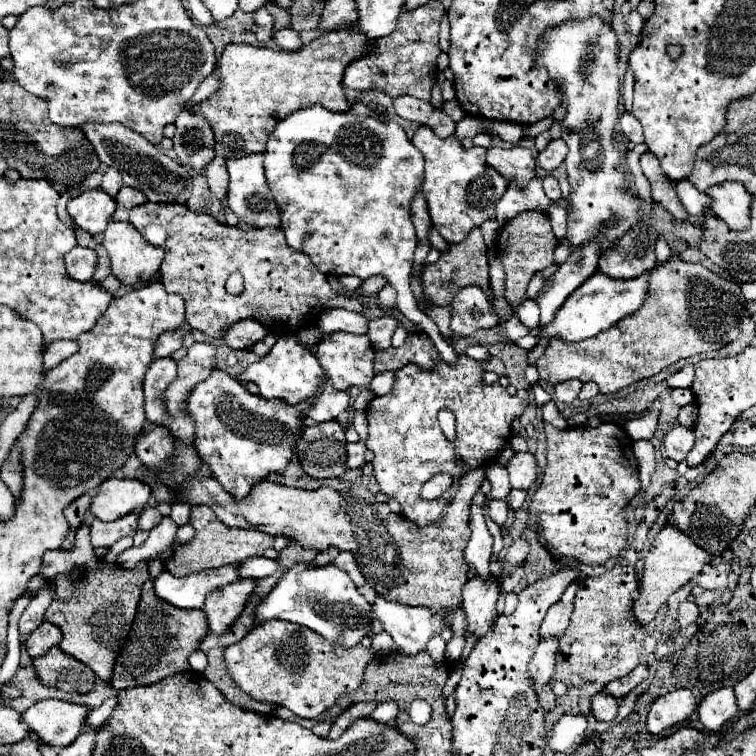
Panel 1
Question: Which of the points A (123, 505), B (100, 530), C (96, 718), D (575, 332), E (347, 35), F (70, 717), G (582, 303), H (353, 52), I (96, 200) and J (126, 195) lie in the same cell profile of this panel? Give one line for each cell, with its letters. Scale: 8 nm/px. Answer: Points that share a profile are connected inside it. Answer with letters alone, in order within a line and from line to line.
A
B
C
D G
E H
F
I
J

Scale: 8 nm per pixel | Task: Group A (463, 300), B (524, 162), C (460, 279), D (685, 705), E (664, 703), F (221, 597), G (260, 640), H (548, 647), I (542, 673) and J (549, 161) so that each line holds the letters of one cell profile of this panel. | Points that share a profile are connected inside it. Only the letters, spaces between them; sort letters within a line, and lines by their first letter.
A
B
C
D E
F
G
H I
J

